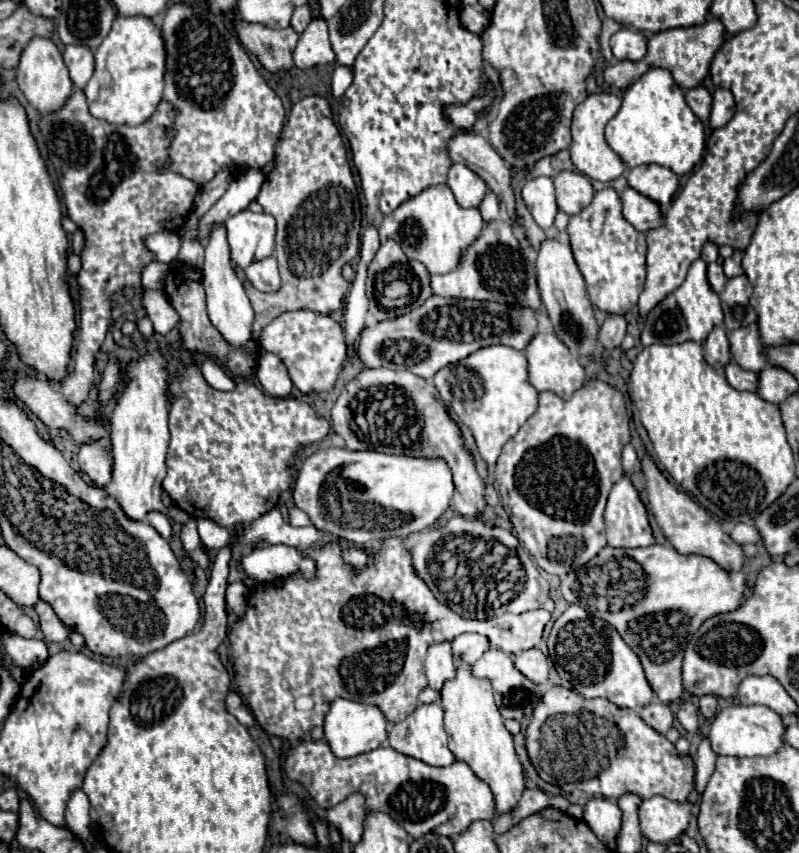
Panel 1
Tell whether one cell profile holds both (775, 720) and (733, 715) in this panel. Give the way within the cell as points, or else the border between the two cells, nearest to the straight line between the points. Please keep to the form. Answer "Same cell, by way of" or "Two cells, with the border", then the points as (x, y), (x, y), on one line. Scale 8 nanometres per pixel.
Same cell, by way of (752, 717)

